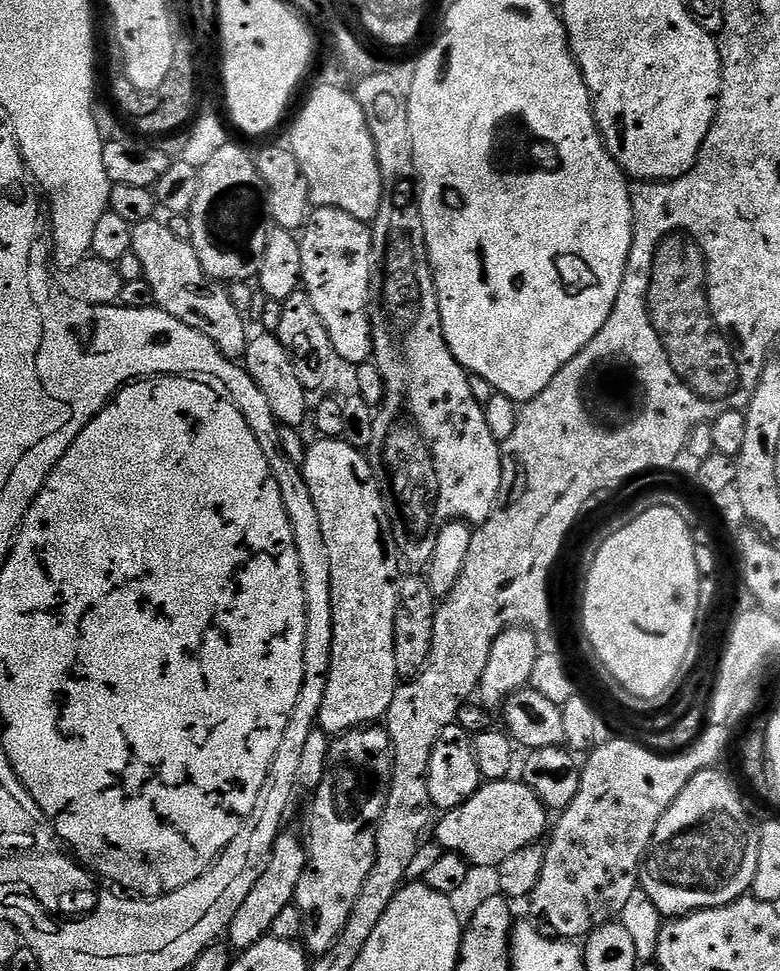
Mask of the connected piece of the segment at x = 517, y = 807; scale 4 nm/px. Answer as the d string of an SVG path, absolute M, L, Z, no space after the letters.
M516 778L481 783L469 800L457 808L447 809L441 816L444 817L441 820L439 817L434 824L435 843L478 867L499 866L510 854L518 854L518 850L537 843L550 828L549 809L536 797L534 790Z

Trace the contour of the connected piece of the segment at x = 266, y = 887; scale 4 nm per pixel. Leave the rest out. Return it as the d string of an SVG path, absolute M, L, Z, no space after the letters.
M289 830L281 831L274 842L274 850L270 854L270 862L266 870L262 870L262 878L254 882L254 890L246 894L246 902L234 910L232 921L226 924L226 940L233 949L243 950L254 946L259 940L271 933L275 920L282 910L291 905L296 898L298 882L308 865L308 850L303 839Z

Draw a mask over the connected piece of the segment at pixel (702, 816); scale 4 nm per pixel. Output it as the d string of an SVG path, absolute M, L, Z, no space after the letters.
M709 770L700 772L697 776L692 776L690 782L682 790L682 794L678 794L678 798L674 798L674 802L666 810L666 814L662 814L662 818L658 822L658 826L654 830L654 838L652 845L648 848L648 854L644 858L644 863L640 865L640 882L639 891L646 894L646 898L650 898L650 902L654 902L654 906L658 906L661 917L679 918L688 916L692 912L701 912L703 908L717 908L718 906L726 906L730 902L739 900L751 889L754 882L754 874L758 870L758 850L760 842L758 839L757 829L752 828L752 824L748 821L748 812L744 809L744 804L740 801L740 796L736 793L736 788L720 773L720 770Z

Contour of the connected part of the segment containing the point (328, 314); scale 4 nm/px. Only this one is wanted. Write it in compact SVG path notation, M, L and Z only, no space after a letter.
M313 207L299 237L302 250L302 290L310 298L326 334L330 334L330 346L335 359L345 360L351 366L367 364L372 360L372 229L365 221L346 214L337 208Z

